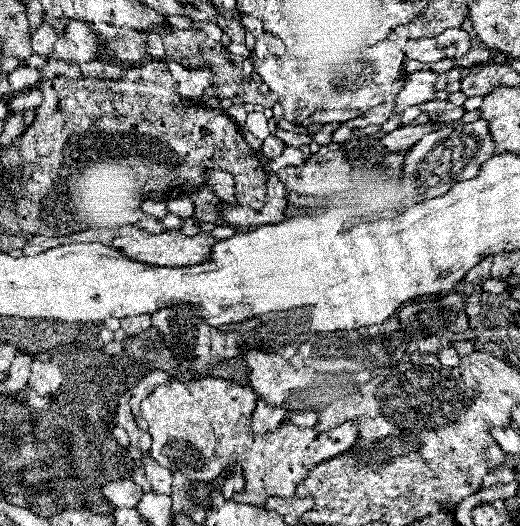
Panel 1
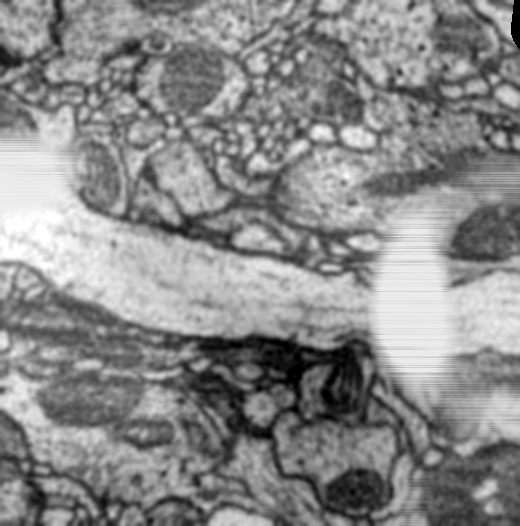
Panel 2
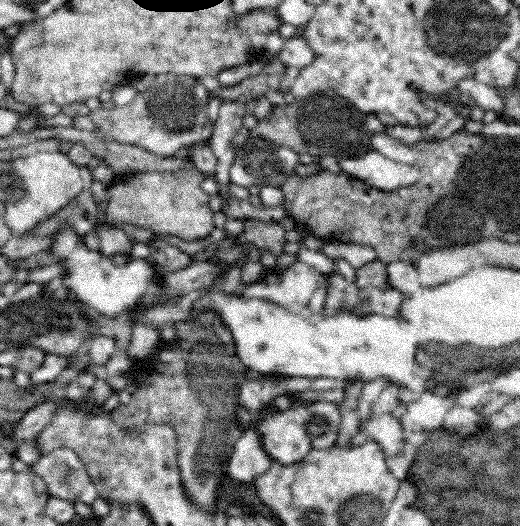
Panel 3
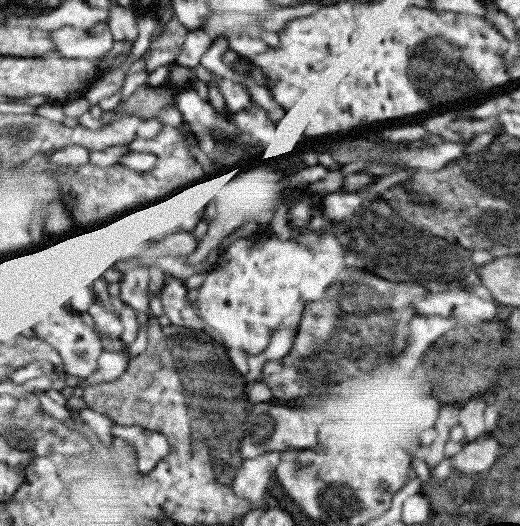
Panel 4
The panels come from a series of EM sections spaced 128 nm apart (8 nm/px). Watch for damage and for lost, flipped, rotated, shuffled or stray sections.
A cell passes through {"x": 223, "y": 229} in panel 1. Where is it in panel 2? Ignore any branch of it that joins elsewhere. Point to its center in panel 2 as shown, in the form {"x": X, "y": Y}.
{"x": 326, "y": 267}

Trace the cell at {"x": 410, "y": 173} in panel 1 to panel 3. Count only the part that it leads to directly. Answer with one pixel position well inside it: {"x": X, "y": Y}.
{"x": 113, "y": 241}

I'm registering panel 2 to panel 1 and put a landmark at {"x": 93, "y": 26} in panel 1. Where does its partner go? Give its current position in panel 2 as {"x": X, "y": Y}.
{"x": 417, "y": 44}

